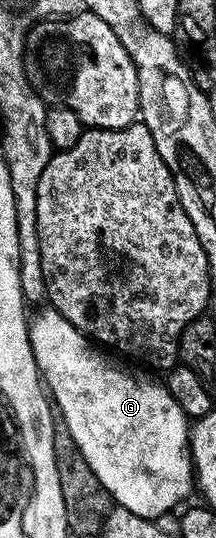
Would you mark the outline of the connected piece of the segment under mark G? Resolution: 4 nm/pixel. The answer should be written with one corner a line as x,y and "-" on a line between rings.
46,306
43,307
41,311
42,310
43,312
40,313
35,320
33,317
28,324
32,354
36,358
36,366
38,367
41,379
44,381
45,387
48,389
49,395
52,397
53,403
60,413
60,418
68,426
68,430
72,434
72,438
76,442
80,454
84,454
88,466
92,466
92,474
96,474
96,478
100,478
104,490
110,495
111,501
113,501
117,507
127,508
128,510
132,510
132,514
140,514
140,518
152,521
156,521
160,515
173,513
175,509
177,509
177,504
180,503
190,491
193,493
196,488
194,461
190,459
190,429
192,424
184,414
184,410
180,410
180,406
176,406
176,398
172,398
172,394
168,394
165,383
158,381
157,384
152,377
141,376
140,373
133,372
130,368
125,368
125,366
121,364
121,362
123,363
121,359
115,358
109,351
99,347
89,336
86,336
80,330
76,330
76,326
72,326
72,322
68,322
68,318
61,316
56,309

